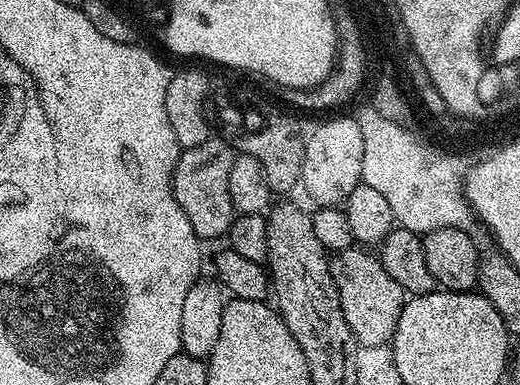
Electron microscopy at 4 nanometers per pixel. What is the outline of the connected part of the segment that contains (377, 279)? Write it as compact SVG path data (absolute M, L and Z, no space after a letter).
M350 248L334 253L331 258L335 287L338 288L339 300L342 302L343 316L350 325L351 332L357 339L358 347L389 346L395 336L395 328L399 328L399 316L407 301L405 290L391 276L387 276L387 268L383 268L380 257L365 248Z

